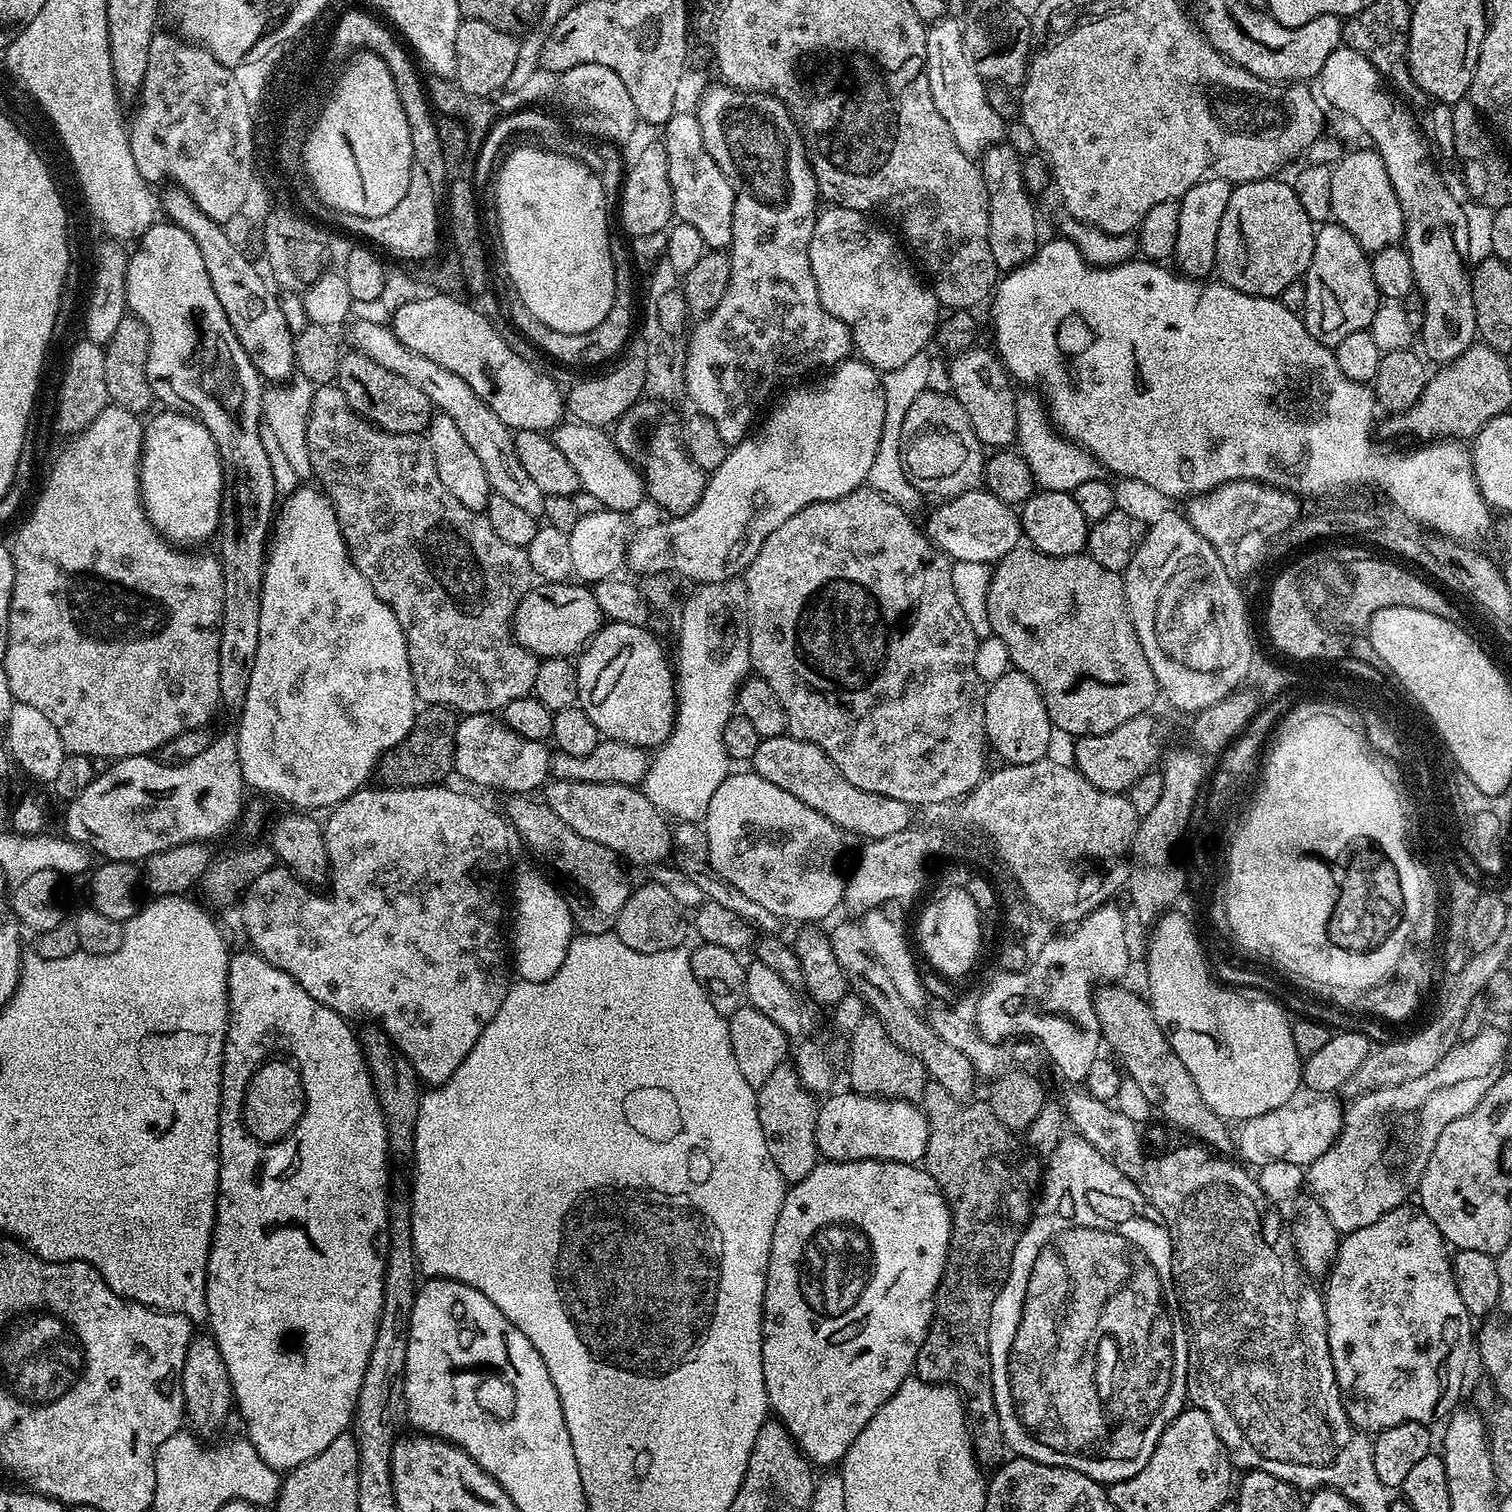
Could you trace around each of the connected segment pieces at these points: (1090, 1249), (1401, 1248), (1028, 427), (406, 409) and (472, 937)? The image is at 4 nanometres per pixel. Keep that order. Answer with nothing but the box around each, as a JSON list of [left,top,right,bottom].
[[988,1134,1190,1486],[1322,1202,1474,1434],[1016,394,1101,493],[338,350,434,433],[238,786,512,1086]]

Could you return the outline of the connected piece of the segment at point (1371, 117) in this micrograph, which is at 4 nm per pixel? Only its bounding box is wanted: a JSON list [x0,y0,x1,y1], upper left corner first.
[1318,46,1468,264]

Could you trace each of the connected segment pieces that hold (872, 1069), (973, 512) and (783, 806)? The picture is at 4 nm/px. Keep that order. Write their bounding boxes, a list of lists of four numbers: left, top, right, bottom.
[[848,1014,930,1101],[926,490,1022,566],[702,770,845,922]]

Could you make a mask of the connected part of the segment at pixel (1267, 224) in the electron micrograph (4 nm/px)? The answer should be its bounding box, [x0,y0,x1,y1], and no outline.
[1215,178,1317,298]

